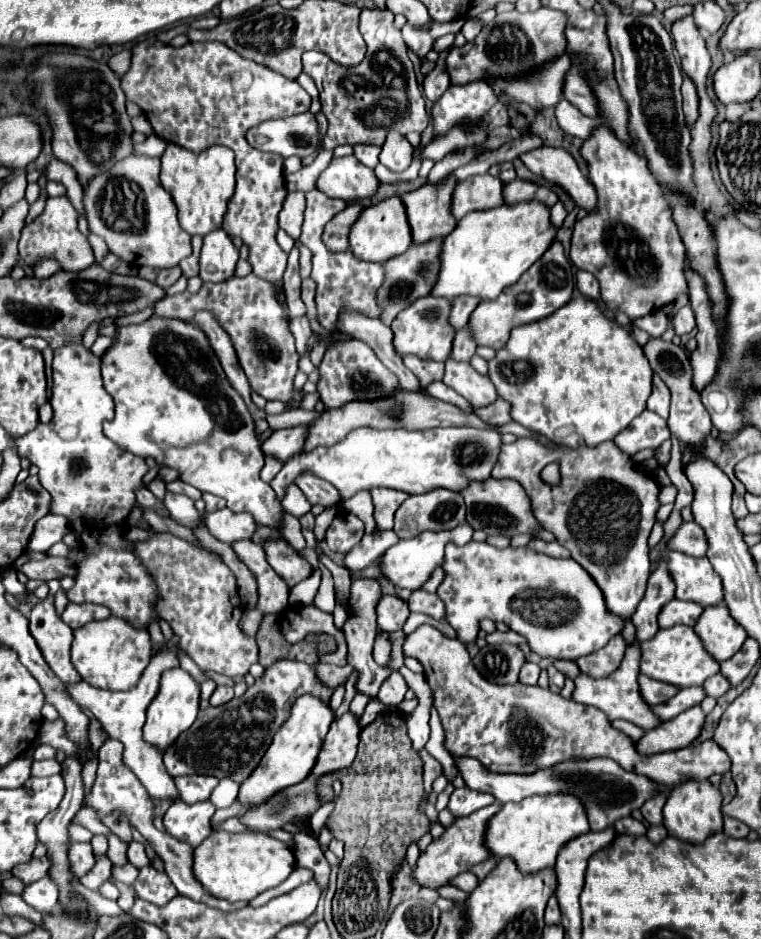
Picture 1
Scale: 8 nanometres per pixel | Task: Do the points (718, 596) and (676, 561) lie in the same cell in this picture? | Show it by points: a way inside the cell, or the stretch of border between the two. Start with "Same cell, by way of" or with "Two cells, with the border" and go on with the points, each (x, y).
Same cell, by way of (696, 581)

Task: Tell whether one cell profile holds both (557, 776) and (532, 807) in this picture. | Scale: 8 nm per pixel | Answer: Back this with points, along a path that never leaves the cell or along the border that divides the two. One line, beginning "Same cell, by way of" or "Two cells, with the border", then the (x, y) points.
Two cells, with the border (502, 805), (511, 802), (520, 803), (520, 801), (537, 794), (571, 793), (579, 797), (579, 800), (582, 800), (591, 830)

